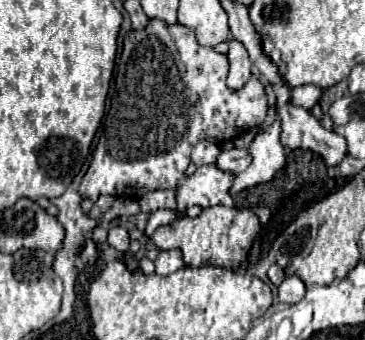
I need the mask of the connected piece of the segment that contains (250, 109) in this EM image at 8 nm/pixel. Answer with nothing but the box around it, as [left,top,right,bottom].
[78,20,268,214]

